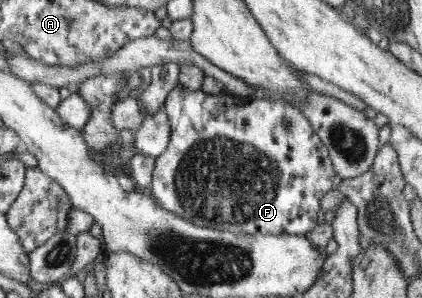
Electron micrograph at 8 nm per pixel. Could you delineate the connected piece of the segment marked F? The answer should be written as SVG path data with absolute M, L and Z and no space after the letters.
M177 85L170 91L164 107L171 127L171 138L164 153L155 158L153 181L149 193L154 196L160 206L179 214L180 217L187 218L188 221L195 222L196 225L228 230L232 233L272 234L274 236L286 233L302 237L316 227L322 197L337 189L342 180L334 170L328 149L324 147L324 143L300 110L268 98L234 97L227 91L219 95L206 95L202 89L190 91Z

